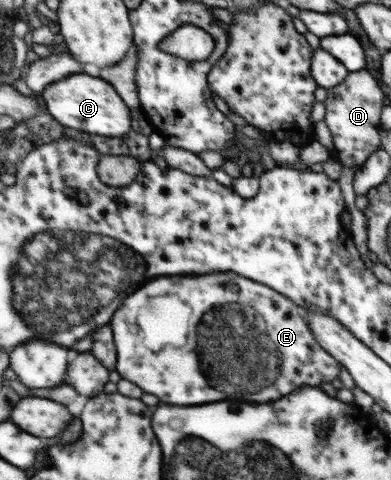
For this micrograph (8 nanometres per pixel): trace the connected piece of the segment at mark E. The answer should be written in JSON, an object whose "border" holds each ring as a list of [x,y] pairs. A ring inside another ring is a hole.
{"border":[[[234,271],[212,272],[208,276],[204,276],[204,274],[184,276],[182,280],[176,280],[176,278],[180,278],[180,276],[156,278],[141,286],[140,290],[136,290],[130,298],[122,303],[122,306],[111,318],[108,325],[113,330],[114,344],[116,352],[118,352],[116,354],[116,358],[118,358],[116,371],[119,374],[122,372],[120,376],[124,380],[134,382],[144,392],[158,396],[166,404],[192,406],[192,404],[218,402],[218,400],[226,398],[226,394],[240,394],[240,392],[250,392],[250,398],[254,398],[254,402],[272,402],[272,400],[288,396],[290,392],[294,392],[298,388],[304,386],[320,388],[323,382],[331,383],[334,379],[336,380],[336,377],[339,378],[342,366],[316,342],[307,321],[302,318],[303,307],[294,304],[283,294],[265,284],[240,276]],[[196,352],[200,356],[200,368],[206,370],[206,378],[196,368],[198,366]]]}

